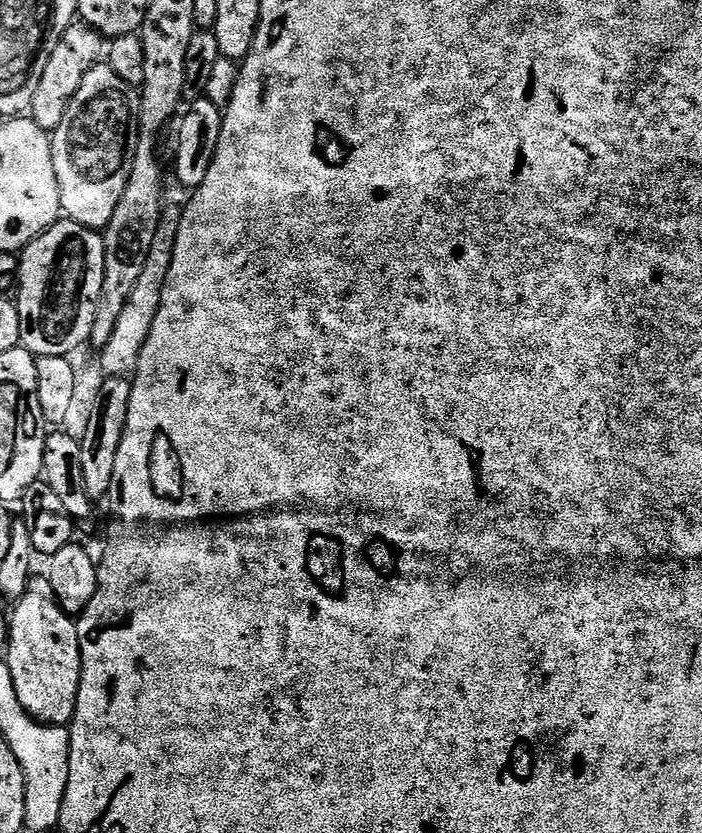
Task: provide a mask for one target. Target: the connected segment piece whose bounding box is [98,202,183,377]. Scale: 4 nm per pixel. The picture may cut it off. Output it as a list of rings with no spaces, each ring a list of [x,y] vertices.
[[[167,203],[160,216],[159,228],[155,231],[153,245],[146,258],[145,269],[141,277],[135,282],[126,304],[122,308],[121,317],[110,336],[110,341],[99,351],[100,366],[105,377],[125,376],[133,373],[140,357],[142,346],[149,337],[150,329],[157,318],[158,306],[161,305],[162,286],[165,285],[166,274],[170,270],[170,262],[173,260],[174,242],[177,241],[178,228],[181,225],[183,207],[178,203]]]

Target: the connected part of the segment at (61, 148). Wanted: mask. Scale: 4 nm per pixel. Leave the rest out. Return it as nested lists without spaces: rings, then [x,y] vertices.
[[[108,63],[96,64],[82,80],[82,86],[78,86],[78,94],[70,98],[61,124],[50,134],[60,207],[67,219],[87,228],[107,228],[130,179],[134,156],[138,154],[139,133],[139,91],[122,82]]]

